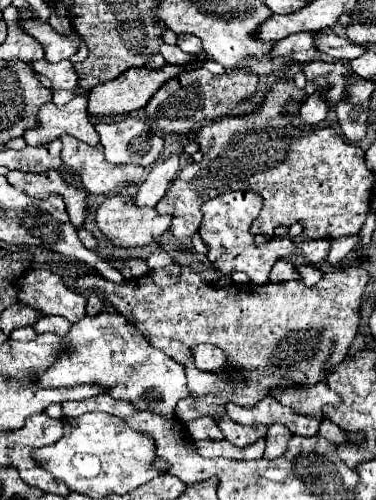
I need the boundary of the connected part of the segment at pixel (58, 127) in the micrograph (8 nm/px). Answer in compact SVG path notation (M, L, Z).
M75 97L67 105L45 103L39 109L39 127L25 131L23 139L27 145L39 147L59 139L63 133L69 133L89 145L99 143L99 135L87 117L87 97Z

